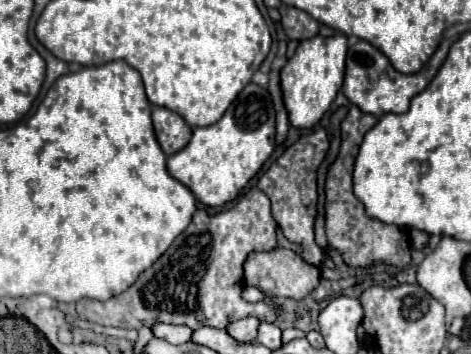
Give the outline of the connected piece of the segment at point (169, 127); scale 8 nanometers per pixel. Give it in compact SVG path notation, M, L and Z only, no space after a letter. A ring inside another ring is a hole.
M165 107L153 109L153 127L157 141L167 157L183 149L191 139L191 127L185 123L185 119L179 113Z

